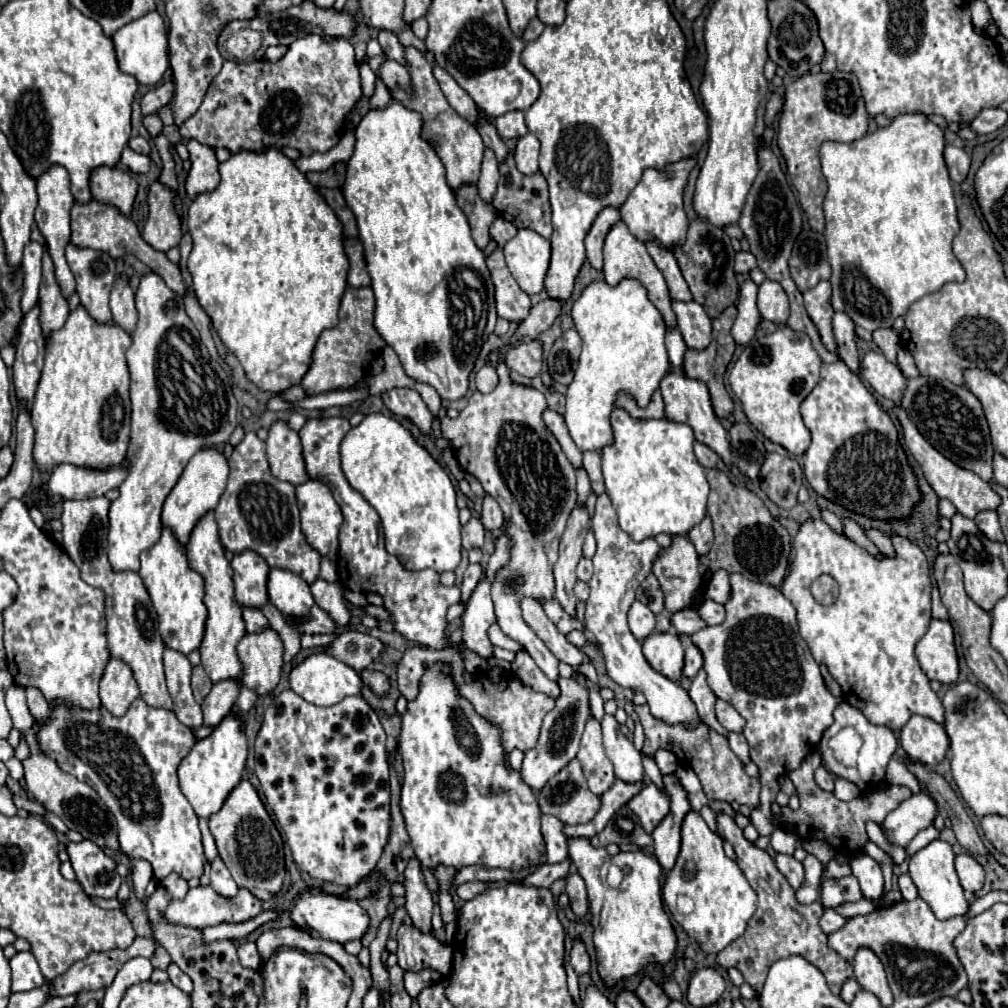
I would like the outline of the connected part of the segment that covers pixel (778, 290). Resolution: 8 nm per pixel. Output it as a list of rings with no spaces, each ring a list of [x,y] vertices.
[[[766,278],[758,286],[758,310],[764,320],[780,322],[780,324],[788,320],[788,314],[790,314],[788,296],[784,294],[784,288],[778,282],[772,282]]]

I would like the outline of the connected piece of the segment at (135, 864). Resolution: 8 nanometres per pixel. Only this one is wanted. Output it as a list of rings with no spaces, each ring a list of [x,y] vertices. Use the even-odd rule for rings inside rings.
[[[130,858],[130,870],[134,872],[134,880],[132,880],[132,886],[134,886],[134,894],[138,900],[144,902],[144,888],[146,884],[152,880],[152,866],[146,862],[146,860],[132,860]]]

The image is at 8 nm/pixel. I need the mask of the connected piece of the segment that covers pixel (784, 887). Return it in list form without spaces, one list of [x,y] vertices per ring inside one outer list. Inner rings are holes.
[[[718,812],[716,824],[718,824],[718,834],[734,846],[736,856],[738,856],[738,866],[758,896],[758,908],[756,908],[754,916],[750,918],[746,932],[740,938],[732,940],[722,952],[718,952],[718,956],[716,956],[718,966],[720,968],[732,968],[732,966],[738,968],[744,974],[744,980],[760,992],[770,966],[780,958],[798,954],[798,956],[806,958],[808,962],[812,962],[826,976],[830,990],[834,994],[838,994],[842,988],[842,982],[854,974],[852,974],[850,962],[840,958],[840,954],[836,954],[826,944],[826,934],[818,926],[824,906],[820,906],[820,902],[814,902],[808,908],[798,904],[794,898],[792,886],[788,884],[786,876],[774,864],[774,858],[766,850],[754,846],[754,842],[746,840],[742,834],[742,828],[736,826],[732,816]]]

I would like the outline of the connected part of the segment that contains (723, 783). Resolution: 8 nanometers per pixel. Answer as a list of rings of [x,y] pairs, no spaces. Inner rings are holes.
[[[648,704],[636,706],[634,710],[638,712],[638,718],[644,726],[644,736],[646,736],[642,752],[654,754],[654,750],[658,750],[658,748],[672,750],[680,764],[690,766],[696,772],[708,800],[738,802],[738,804],[748,804],[750,808],[754,808],[758,804],[760,782],[758,782],[758,778],[748,778],[748,774],[744,772],[744,764],[728,748],[728,740],[724,736],[714,732],[704,722],[698,722],[694,728],[688,728],[686,724],[672,726],[672,724],[660,720],[660,718],[652,716],[652,712],[648,710]]]

